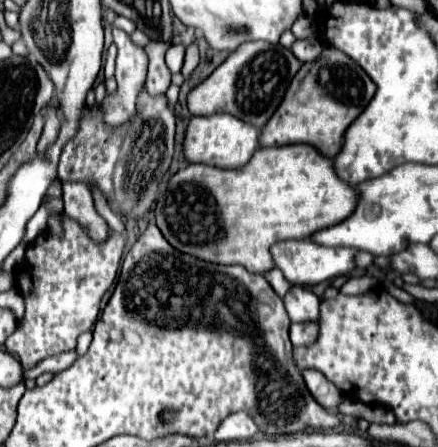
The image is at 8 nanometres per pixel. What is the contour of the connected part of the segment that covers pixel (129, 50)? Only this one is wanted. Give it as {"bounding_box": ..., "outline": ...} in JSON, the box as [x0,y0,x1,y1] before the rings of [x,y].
{"bounding_box":[105,27,147,125],"outline":[[[113,27],[113,41],[119,49],[117,53],[117,91],[105,97],[105,123],[121,125],[129,121],[135,113],[135,99],[139,91],[145,87],[147,75],[147,53],[143,47],[135,45],[131,37],[123,31]]]}

